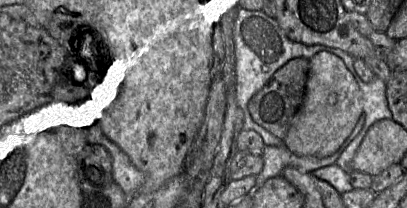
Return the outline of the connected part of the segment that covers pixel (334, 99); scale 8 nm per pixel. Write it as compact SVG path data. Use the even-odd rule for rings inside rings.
M325 48L310 59L302 103L283 139L291 152L301 156L323 158L335 152L363 114L362 91L354 75L332 48Z

